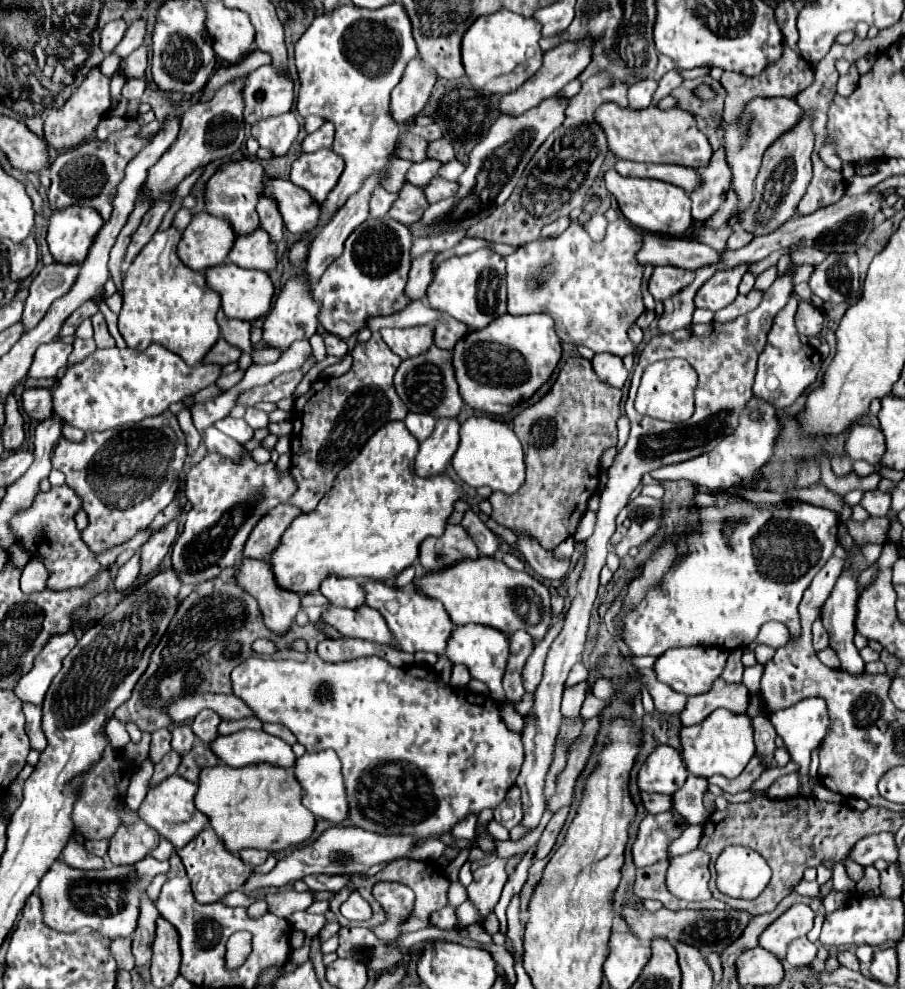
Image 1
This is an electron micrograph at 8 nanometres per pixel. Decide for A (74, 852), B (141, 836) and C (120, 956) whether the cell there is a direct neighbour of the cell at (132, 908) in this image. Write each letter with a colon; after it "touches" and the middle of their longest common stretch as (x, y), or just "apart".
A: touches (82, 869)
B: touches (129, 864)
C: touches (118, 937)

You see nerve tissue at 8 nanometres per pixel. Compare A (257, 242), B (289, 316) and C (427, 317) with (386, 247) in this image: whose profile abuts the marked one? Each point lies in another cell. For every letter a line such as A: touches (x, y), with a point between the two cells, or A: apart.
A: apart
B: touches (318, 304)
C: touches (386, 315)

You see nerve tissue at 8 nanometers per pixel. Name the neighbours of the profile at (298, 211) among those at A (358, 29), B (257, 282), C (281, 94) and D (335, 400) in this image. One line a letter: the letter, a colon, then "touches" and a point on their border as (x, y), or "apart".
A: touches (320, 214)
B: apart
C: apart
D: apart

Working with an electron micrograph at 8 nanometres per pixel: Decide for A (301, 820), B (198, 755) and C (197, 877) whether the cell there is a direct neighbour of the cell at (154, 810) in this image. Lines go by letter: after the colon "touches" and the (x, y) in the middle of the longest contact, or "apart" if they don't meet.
A: touches (199, 808)
B: touches (185, 778)
C: touches (193, 838)

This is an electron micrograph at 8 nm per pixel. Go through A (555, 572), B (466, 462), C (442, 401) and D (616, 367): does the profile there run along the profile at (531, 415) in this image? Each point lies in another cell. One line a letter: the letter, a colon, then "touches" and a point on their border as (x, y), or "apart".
A: touches (536, 540)
B: touches (525, 466)
C: apart
D: touches (602, 380)

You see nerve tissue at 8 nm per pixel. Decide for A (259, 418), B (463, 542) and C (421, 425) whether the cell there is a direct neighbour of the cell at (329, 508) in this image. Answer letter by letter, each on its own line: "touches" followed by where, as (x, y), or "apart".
A: apart
B: touches (427, 538)
C: touches (410, 431)

